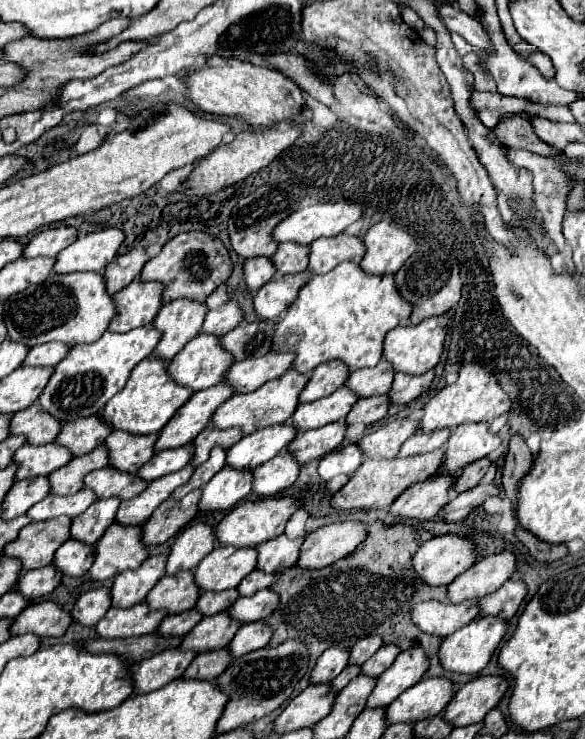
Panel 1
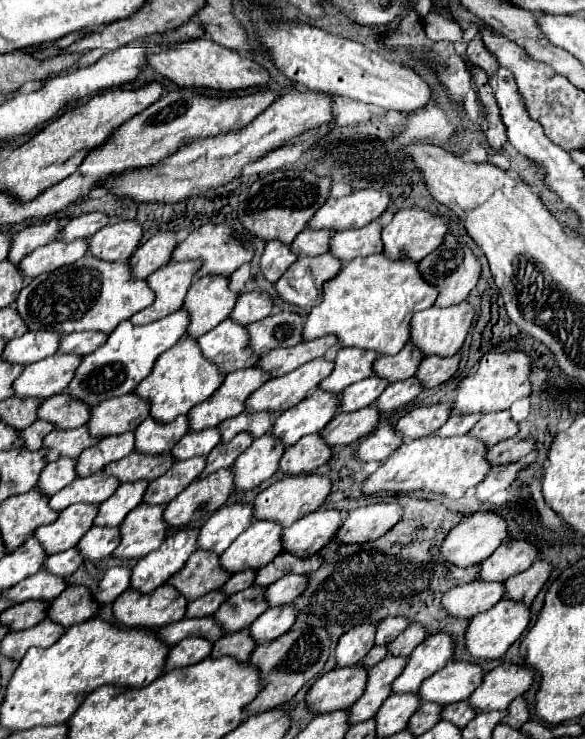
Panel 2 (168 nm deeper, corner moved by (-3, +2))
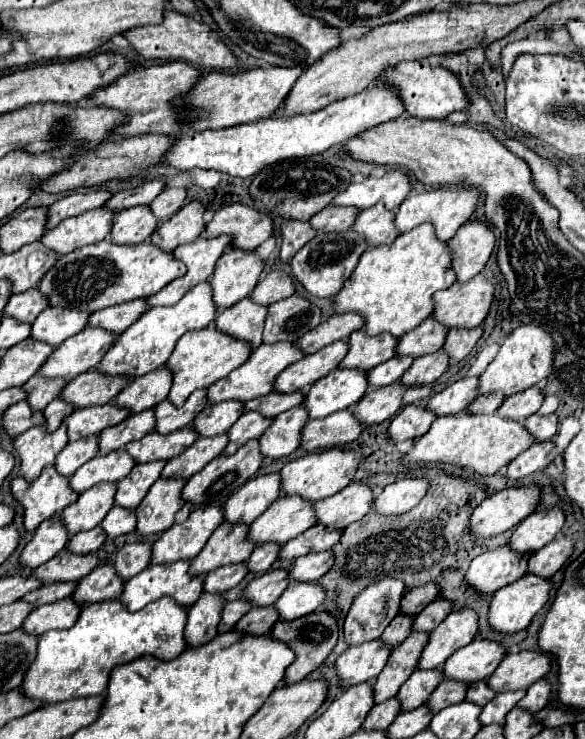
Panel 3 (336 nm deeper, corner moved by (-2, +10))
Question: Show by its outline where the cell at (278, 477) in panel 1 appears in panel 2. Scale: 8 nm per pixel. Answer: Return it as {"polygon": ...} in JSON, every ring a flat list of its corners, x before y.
{"polygon":[[308,434,288,446,280,458,280,472,288,476,310,474,330,458,330,448,318,434]]}

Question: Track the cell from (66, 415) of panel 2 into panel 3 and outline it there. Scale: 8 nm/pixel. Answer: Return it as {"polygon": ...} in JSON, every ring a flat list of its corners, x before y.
{"polygon":[[89,370,71,380,63,388,61,398,75,404,75,408,107,404,115,400,119,390,123,390,131,380,131,376,107,376,99,374,99,370]]}

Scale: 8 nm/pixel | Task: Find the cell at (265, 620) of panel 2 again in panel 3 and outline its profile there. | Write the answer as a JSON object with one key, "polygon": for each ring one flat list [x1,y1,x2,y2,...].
{"polygon":[[291,582,275,602,283,620,295,620,315,612,325,600,325,588,317,582]]}

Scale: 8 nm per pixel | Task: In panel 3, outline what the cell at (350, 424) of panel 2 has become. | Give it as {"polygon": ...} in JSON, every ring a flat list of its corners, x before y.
{"polygon":[[399,382,383,388,369,388,363,400,357,406,353,406,353,412,365,426,381,424,401,410,403,394,407,392,407,388,409,386]]}

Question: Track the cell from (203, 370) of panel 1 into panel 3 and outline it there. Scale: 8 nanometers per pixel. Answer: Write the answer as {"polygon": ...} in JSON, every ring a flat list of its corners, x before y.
{"polygon":[[243,298,241,302,217,314,215,328,239,340,247,340,251,342,253,348,257,348,261,344,265,316,267,316,267,306,257,304,251,298]]}

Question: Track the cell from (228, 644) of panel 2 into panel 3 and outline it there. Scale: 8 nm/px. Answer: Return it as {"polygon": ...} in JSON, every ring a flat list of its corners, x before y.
{"polygon":[[275,604,271,606,255,606,251,608,235,626,239,632,255,632,257,636,269,634,273,624,279,620,279,612,275,608]]}

